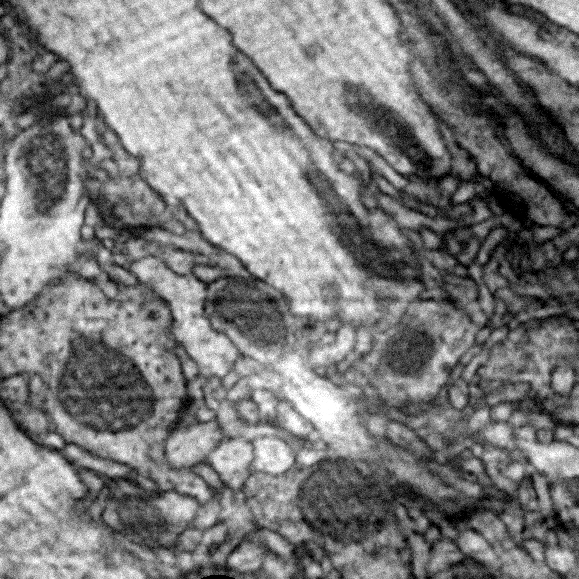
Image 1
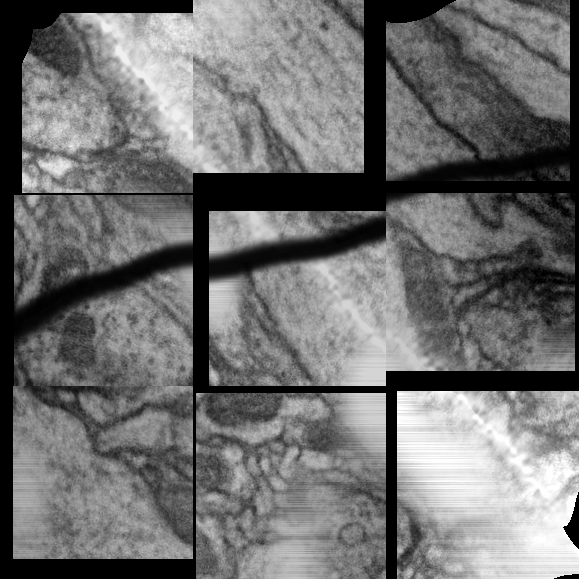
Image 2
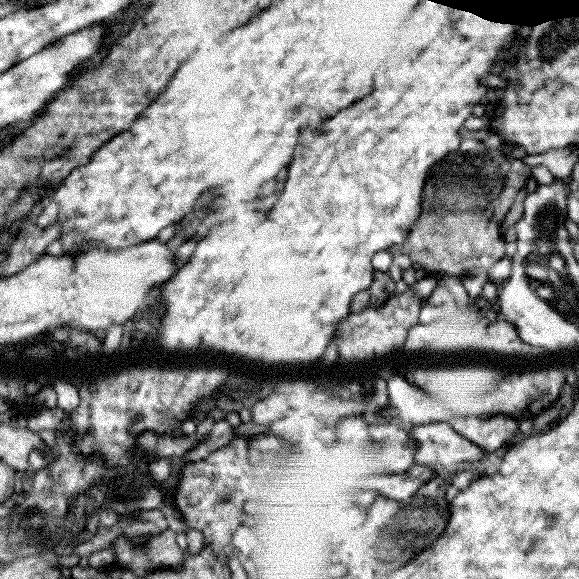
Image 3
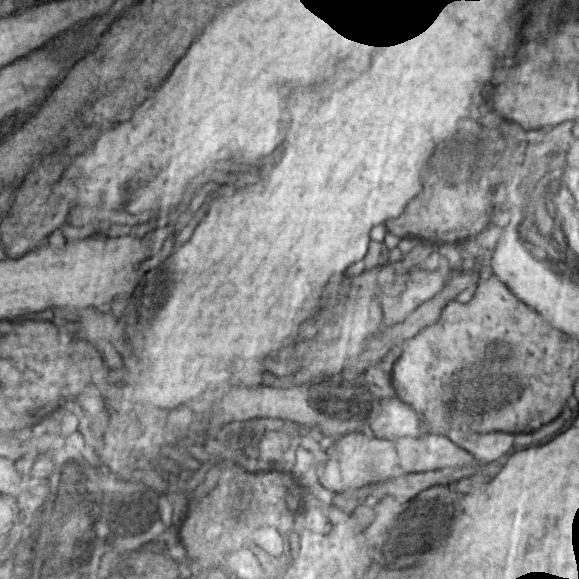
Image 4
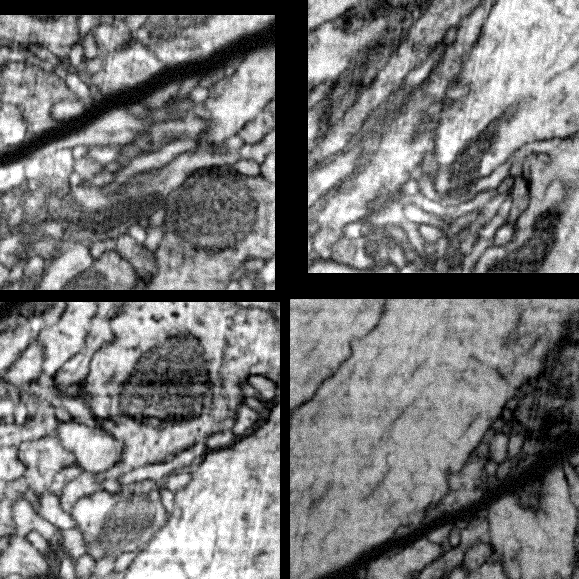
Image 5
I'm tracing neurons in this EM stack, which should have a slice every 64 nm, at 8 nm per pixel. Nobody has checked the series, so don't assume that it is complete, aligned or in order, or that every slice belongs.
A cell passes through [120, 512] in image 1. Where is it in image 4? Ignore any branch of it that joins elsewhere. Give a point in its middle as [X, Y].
[401, 533]

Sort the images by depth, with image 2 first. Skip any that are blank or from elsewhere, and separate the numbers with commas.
2, 3, 4, 5, 1

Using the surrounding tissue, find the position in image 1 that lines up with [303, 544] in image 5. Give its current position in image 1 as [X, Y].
[286, 223]

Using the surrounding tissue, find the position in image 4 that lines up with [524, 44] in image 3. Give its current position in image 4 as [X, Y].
[520, 28]

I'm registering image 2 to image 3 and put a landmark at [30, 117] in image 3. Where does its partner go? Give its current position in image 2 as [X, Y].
[536, 114]

